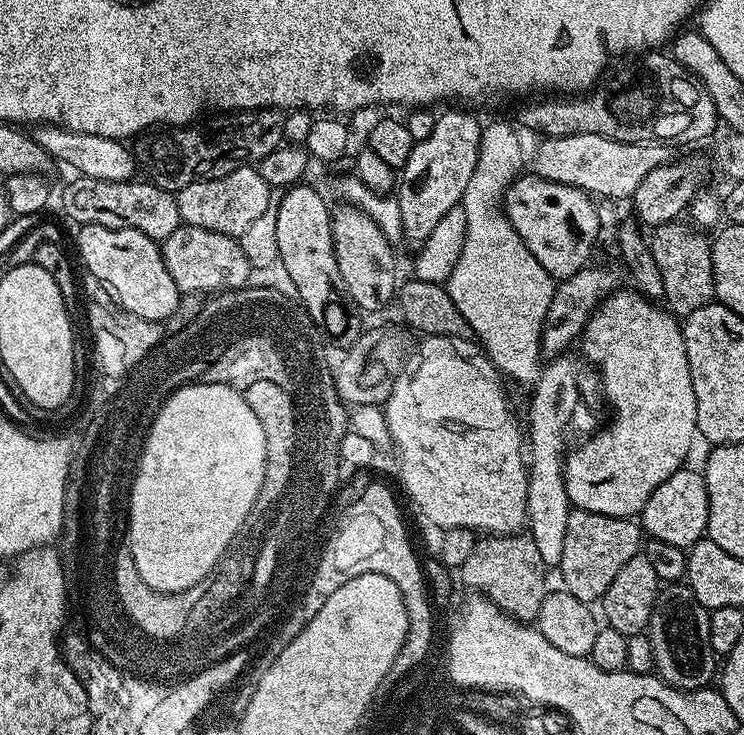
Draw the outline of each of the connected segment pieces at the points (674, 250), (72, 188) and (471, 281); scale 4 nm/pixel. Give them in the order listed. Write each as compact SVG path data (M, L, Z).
M673 222L657 224L650 236L650 247L654 262L658 262L658 271L662 274L664 287L663 303L677 317L694 314L702 306L713 303L714 270L712 269L712 246L703 231L697 230L691 223Z
M77 175L64 188L60 204L76 226L93 224L114 230L138 230L146 238L162 242L174 234L182 223L176 193L162 190L144 178L133 178L126 182L102 182L98 178Z
M492 120L480 129L478 162L474 162L474 174L470 174L470 182L466 182L466 194L459 203L466 214L464 248L460 251L460 260L448 275L446 287L450 298L454 300L454 306L458 306L462 318L468 323L471 335L478 341L484 355L492 361L501 377L532 386L540 377L540 339L546 322L546 310L550 310L556 284L552 276L542 270L542 262L538 262L538 258L534 258L534 254L526 250L526 242L518 238L518 230L514 230L504 213L504 192L521 175L523 168L520 167L523 164L525 167L526 164L526 152L524 156L520 136L516 133L517 125L513 124L507 124L504 120Z

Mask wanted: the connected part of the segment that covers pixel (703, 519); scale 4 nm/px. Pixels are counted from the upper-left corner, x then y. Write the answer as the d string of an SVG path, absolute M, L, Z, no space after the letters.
M691 467L678 469L662 486L658 486L650 494L646 506L640 512L638 523L651 539L670 542L670 546L682 549L693 548L700 540L705 539L708 531L708 515L710 502L703 475L699 471L691 472Z

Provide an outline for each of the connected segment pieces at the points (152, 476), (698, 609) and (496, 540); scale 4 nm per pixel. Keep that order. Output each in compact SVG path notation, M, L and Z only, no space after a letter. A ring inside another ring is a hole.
M191 382L177 388L161 405L146 433L128 506L126 545L132 552L130 564L142 574L146 586L159 592L190 590L212 572L258 498L268 454L264 428L246 406L243 395L230 385Z
M672 582L661 587L650 614L646 635L653 651L655 671L664 683L686 692L694 692L713 683L718 672L718 657L710 646L708 613L709 609L702 607L698 598L694 598L687 583Z
M527 534L510 536L485 535L477 539L470 558L458 569L458 576L464 579L473 593L485 600L494 602L508 616L521 622L535 621L538 610L542 610L542 598L546 591L544 585L546 569L538 554L538 546L534 546L532 537Z

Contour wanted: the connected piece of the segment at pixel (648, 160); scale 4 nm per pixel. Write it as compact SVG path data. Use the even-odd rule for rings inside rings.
M598 133L572 136L550 136L539 141L536 153L531 153L530 168L537 176L550 182L574 186L588 193L593 198L609 196L612 200L627 201L638 190L638 182L658 166L673 159L673 149L666 144L649 142L631 144L618 142Z

